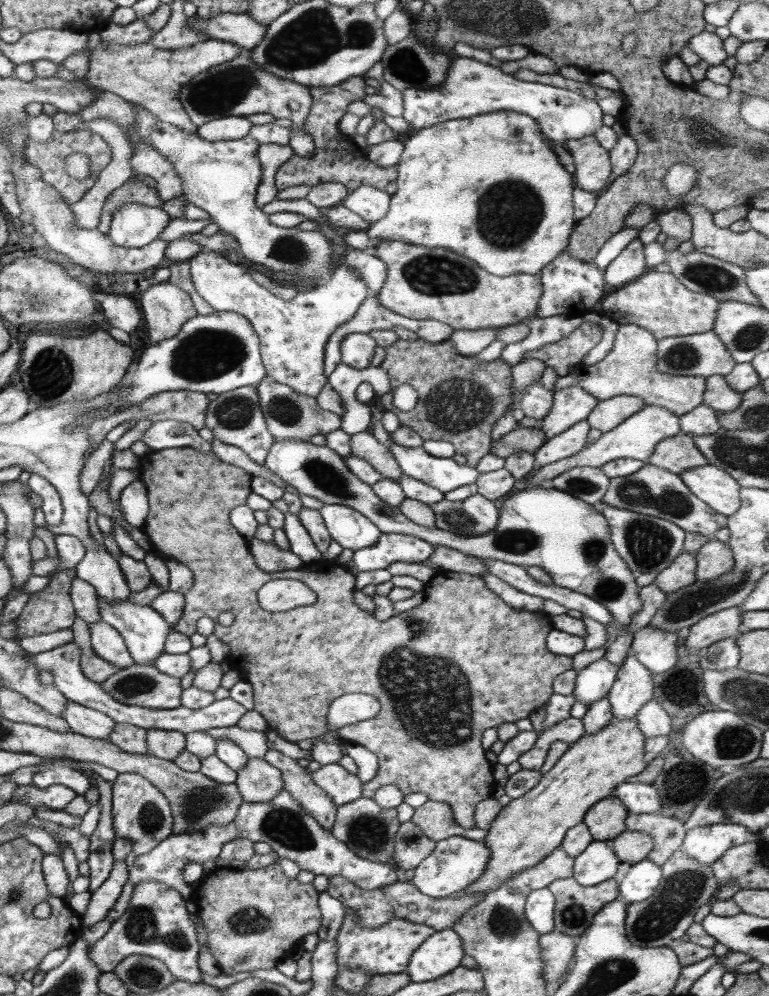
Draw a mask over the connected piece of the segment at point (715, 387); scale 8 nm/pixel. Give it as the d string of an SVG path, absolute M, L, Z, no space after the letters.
M712 375L705 378L706 390L703 394L703 406L720 413L732 412L740 407L742 395L730 388L724 376Z

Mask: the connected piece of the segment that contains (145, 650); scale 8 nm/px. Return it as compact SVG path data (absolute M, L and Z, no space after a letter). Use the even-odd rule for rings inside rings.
M97 596L101 620L114 627L124 639L135 664L153 666L155 658L164 652L165 642L171 626L150 605L138 606L129 600L105 600Z

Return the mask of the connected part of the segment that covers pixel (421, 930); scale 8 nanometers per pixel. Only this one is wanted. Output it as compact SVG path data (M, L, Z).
M344 907L343 925L337 934L337 966L340 969L362 969L372 974L398 974L404 972L414 951L429 936L435 928L426 924L416 924L403 919L392 919L390 924L366 928L359 924L355 910Z

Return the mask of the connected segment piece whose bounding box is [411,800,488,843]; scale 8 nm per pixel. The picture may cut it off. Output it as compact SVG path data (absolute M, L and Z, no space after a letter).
M428 800L423 806L416 808L411 822L422 829L422 833L434 842L440 842L449 837L462 836L472 841L484 843L486 836L488 836L486 830L477 827L466 830L466 828L458 826L450 806L434 800Z

